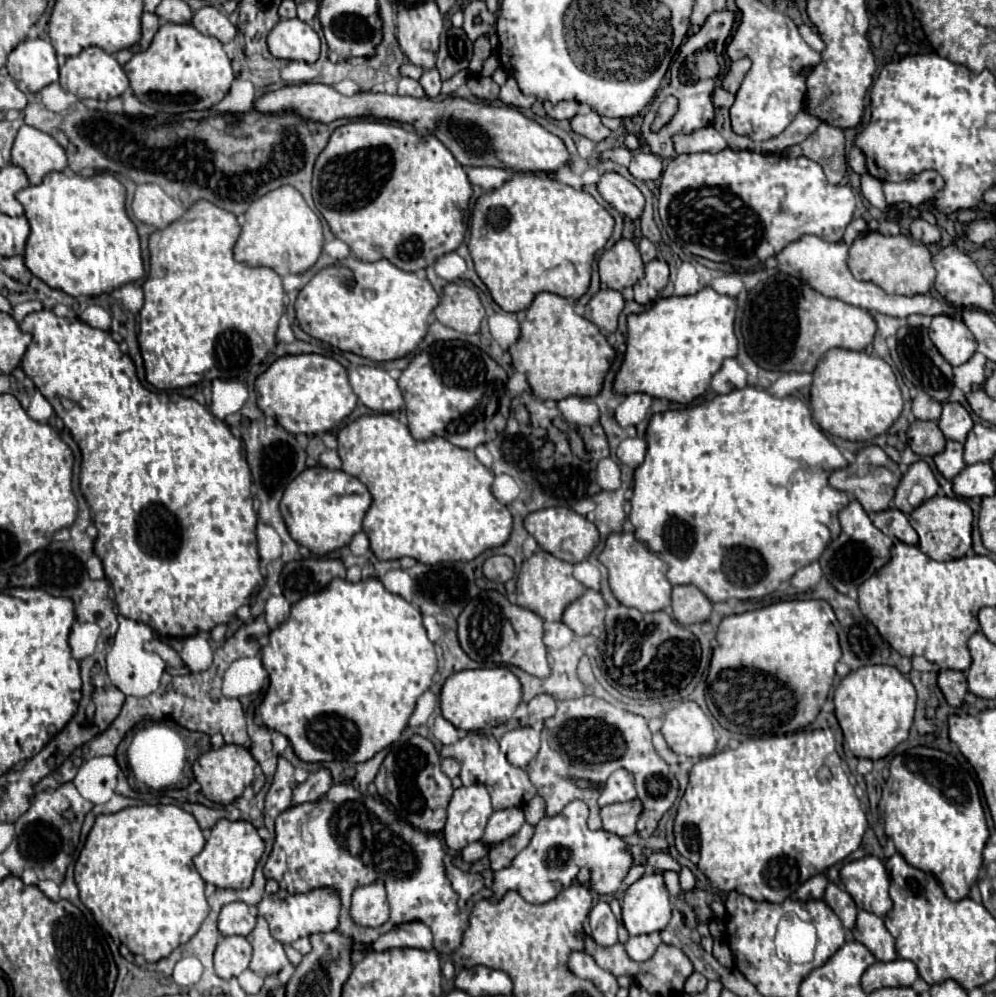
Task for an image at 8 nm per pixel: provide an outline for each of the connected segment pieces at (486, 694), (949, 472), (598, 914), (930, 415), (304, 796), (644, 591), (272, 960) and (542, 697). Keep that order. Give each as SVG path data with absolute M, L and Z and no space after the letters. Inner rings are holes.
M478 668L478 670L462 670L452 674L440 692L440 708L442 716L452 722L456 728L466 732L488 730L498 724L504 724L512 718L516 706L522 702L522 684L518 676L514 676L508 668Z
M948 440L948 442L946 442L946 450L940 452L940 454L936 454L936 456L934 456L934 462L936 462L938 472L940 472L944 478L952 480L952 478L954 478L956 474L960 474L960 472L964 470L964 466L966 466L966 462L964 462L964 446L962 446L960 442Z
M600 900L592 910L590 910L590 936L594 938L596 944L600 946L612 946L618 942L618 922L608 906L608 902Z
M918 392L918 396L912 402L912 414L918 420L938 420L942 412L942 404L934 398L930 398L926 392Z
M320 768L320 770L312 772L304 784L298 784L294 788L294 804L316 802L318 798L322 798L330 790L330 786L332 786L330 770Z
M610 534L606 540L606 548L598 558L610 574L610 588L620 604L628 608L638 608L640 612L658 612L670 606L670 592L672 586L666 578L668 564L654 552L650 552L642 542L634 538L634 534ZM640 548L640 550L638 550Z
M258 918L256 928L246 938L254 948L250 970L256 972L258 976L266 978L270 974L278 974L288 964L284 946L276 938L272 938L268 930L268 922L264 918Z
M538 694L528 702L528 710L530 710L530 720L546 720L550 716L556 714L556 700L550 694Z

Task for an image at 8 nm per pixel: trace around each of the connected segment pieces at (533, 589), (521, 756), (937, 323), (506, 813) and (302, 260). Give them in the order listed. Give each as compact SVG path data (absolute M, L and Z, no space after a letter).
M538 550L522 564L522 570L518 574L518 584L516 584L516 596L518 596L516 604L532 610L542 620L560 620L566 606L578 600L584 592L586 592L584 584L572 576L572 564L554 558L546 550Z
M530 726L510 730L500 738L500 748L508 756L510 764L526 768L540 748L540 732Z
M934 316L930 326L930 340L952 366L968 362L968 358L976 352L976 338L970 334L966 324L954 316Z
M506 808L506 810L498 810L490 816L488 826L482 834L482 842L486 842L486 846L496 846L504 840L508 840L512 834L516 834L520 830L520 826L524 824L524 814L520 808Z
M280 186L270 194L254 200L246 210L242 234L234 246L234 258L252 268L266 266L280 276L302 274L314 266L324 246L322 222L310 210L306 200L294 186Z

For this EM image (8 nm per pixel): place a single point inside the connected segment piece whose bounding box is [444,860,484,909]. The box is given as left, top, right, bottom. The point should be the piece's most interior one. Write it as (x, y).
(465, 884)

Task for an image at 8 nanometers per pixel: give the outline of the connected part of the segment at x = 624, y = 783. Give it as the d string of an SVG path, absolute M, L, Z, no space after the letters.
M616 770L606 780L606 788L600 796L600 806L612 804L612 802L630 802L636 798L638 794L634 786L634 776L628 770Z

